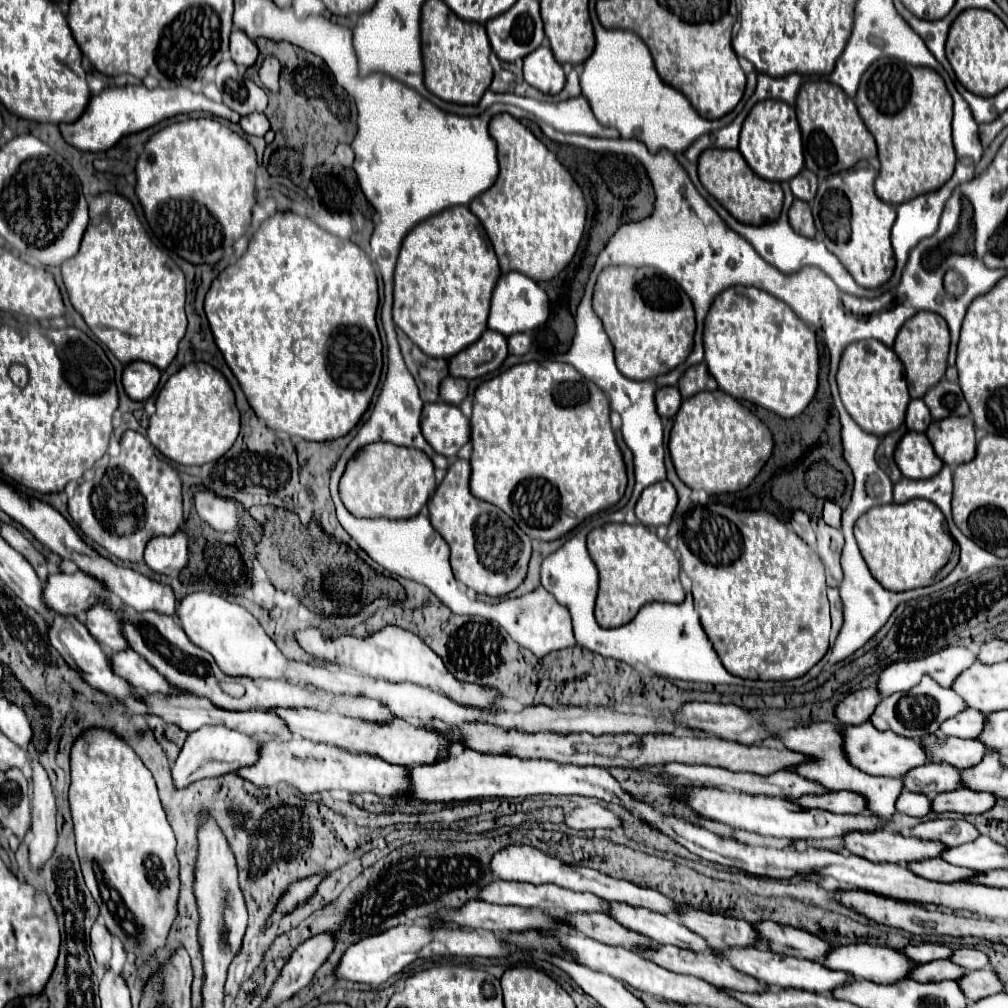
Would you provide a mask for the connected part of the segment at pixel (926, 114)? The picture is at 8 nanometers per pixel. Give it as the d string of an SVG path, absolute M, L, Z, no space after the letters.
M883 57L863 73L855 105L877 143L881 169L875 179L875 193L885 203L903 203L921 193L935 191L953 175L953 101L937 71Z

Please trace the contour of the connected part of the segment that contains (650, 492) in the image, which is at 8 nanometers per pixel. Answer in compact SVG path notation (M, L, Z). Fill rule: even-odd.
M665 479L647 487L641 493L635 505L635 517L647 527L669 525L675 507L677 507L677 493L673 485Z

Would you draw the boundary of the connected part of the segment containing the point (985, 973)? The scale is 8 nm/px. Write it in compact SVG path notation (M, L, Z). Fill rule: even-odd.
M979 969L979 971L969 971L965 973L959 981L959 989L969 1001L979 1001L991 993L1003 991L1001 981L991 973L991 969Z

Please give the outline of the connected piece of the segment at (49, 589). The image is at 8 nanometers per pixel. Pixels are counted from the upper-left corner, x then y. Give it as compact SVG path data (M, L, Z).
M85 571L73 575L53 573L45 583L45 601L59 615L73 615L85 622L85 613L107 597L103 583Z

